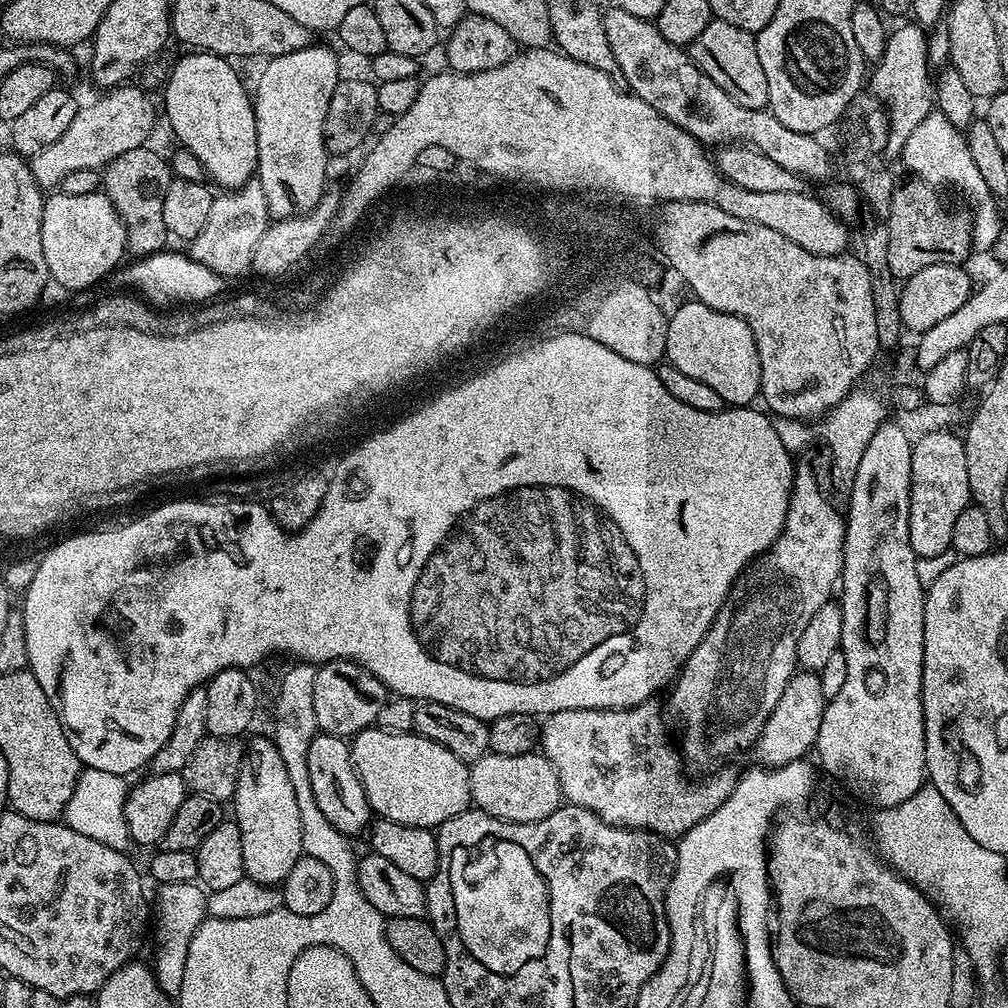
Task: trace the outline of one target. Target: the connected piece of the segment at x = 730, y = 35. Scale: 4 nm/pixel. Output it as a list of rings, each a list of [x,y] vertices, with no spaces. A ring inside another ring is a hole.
[[[713,18],[706,30],[702,30],[698,38],[694,38],[690,55],[702,74],[722,86],[722,90],[726,90],[726,94],[730,94],[734,102],[751,108],[768,108],[766,73],[763,72],[762,61],[758,58],[758,46],[753,33],[738,30],[738,26],[730,26],[730,22]]]

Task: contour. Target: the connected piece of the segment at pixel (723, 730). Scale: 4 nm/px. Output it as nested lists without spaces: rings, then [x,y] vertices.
[[[797,463],[792,491],[788,493],[784,529],[768,550],[752,561],[742,579],[732,585],[728,599],[718,610],[702,642],[694,646],[690,658],[671,685],[672,697],[668,704],[684,731],[680,740],[684,743],[682,752],[687,759],[689,756],[696,764],[708,764],[711,760],[736,756],[747,748],[749,751],[755,745],[760,731],[766,726],[766,718],[770,718],[774,706],[778,706],[786,686],[798,671],[796,651],[802,630],[810,626],[810,618],[814,618],[814,614],[818,614],[837,591],[844,565],[845,523],[845,517],[841,513],[839,516],[835,506],[824,497],[811,466]]]

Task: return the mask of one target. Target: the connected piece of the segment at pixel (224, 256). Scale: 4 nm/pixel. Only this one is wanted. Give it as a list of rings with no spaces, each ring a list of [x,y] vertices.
[[[253,178],[240,189],[219,193],[213,199],[206,225],[189,241],[188,254],[218,275],[241,277],[251,267],[256,246],[269,228],[270,219],[262,186]]]

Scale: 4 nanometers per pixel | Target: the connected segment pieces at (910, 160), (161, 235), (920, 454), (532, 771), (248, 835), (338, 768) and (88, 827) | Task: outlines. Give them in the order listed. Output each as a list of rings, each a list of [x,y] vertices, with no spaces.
[[[933,110],[922,122],[910,138],[906,138],[906,146],[902,153],[902,161],[909,168],[911,175],[918,180],[925,180],[933,186],[949,184],[957,188],[968,199],[967,207],[972,217],[972,246],[977,253],[991,253],[999,237],[1002,221],[996,214],[995,197],[986,186],[986,178],[974,166],[974,158],[970,158],[970,150],[965,133],[955,128],[938,110]]]
[[[146,147],[118,154],[118,158],[114,158],[102,170],[102,191],[110,198],[117,214],[122,218],[128,243],[127,251],[133,257],[152,256],[169,247],[170,237],[166,230],[166,221],[162,218],[162,202],[173,179],[169,161]]]
[[[952,430],[920,437],[912,446],[912,485],[910,486],[910,546],[916,557],[949,551],[954,538],[954,521],[972,499],[970,478],[966,478],[964,441]]]
[[[489,752],[486,756],[479,756],[470,765],[468,770],[470,778],[470,790],[472,791],[472,804],[481,812],[489,812],[491,816],[497,816],[500,820],[508,820],[512,824],[529,824],[538,822],[559,808],[562,803],[560,795],[560,779],[556,768],[546,757],[536,752],[527,752],[517,756],[506,754],[494,754]]]
[[[267,735],[247,741],[230,812],[242,834],[245,877],[265,886],[283,885],[290,870],[294,870],[294,862],[304,855],[302,821],[298,819],[298,801],[294,799],[294,786],[290,786],[290,774],[286,774],[276,743]]]
[[[320,732],[310,742],[310,754],[306,754],[306,762],[310,770],[314,799],[317,800],[322,814],[326,814],[330,826],[334,826],[334,830],[349,838],[356,838],[360,831],[363,833],[369,827],[374,813],[366,798],[366,790],[352,766],[349,741],[343,736],[331,736]]]
[[[84,768],[80,777],[76,779],[70,802],[66,802],[64,807],[63,823],[78,830],[78,834],[86,834],[86,838],[94,838],[94,842],[102,842],[102,846],[110,846],[114,850],[127,853],[133,847],[124,821],[124,803],[128,797],[129,787],[129,781],[118,774],[109,774],[107,770]]]

